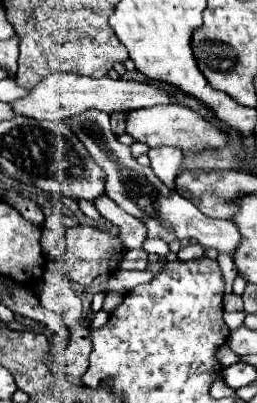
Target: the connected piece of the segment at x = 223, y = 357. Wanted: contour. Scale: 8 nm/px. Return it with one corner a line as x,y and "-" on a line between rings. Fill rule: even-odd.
221,345
221,347
217,349
217,361
219,361
223,367
227,367
227,365
239,361
239,357
237,357
227,345

